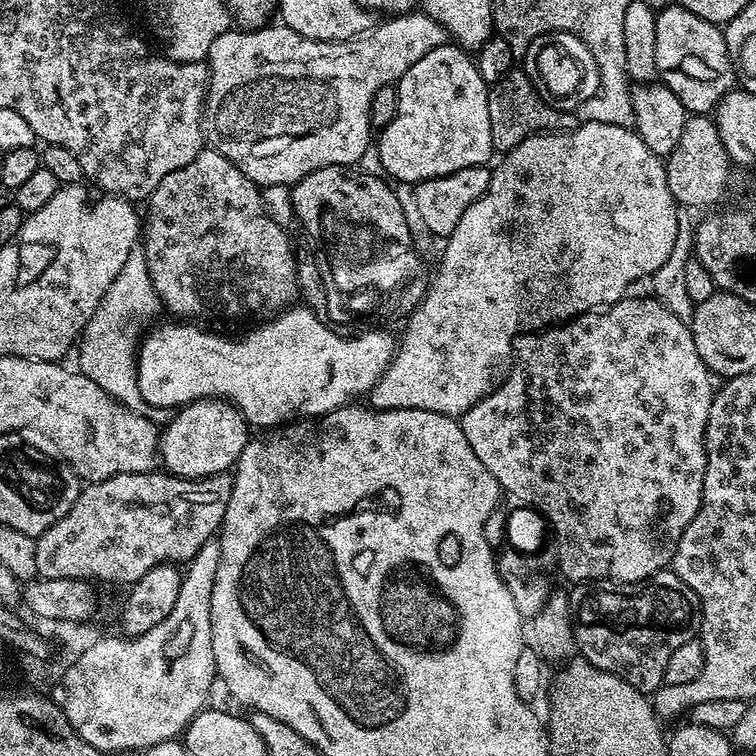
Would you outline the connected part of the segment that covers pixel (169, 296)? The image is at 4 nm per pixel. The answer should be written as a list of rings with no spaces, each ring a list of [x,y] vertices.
[[[205,147],[196,157],[194,162],[186,162],[182,170],[174,170],[158,182],[158,186],[152,191],[152,195],[146,201],[148,213],[142,216],[142,247],[145,254],[146,266],[150,276],[150,282],[160,298],[160,303],[166,309],[173,312],[173,317],[183,318],[192,322],[195,316],[204,316],[207,312],[221,312],[224,316],[264,316],[287,310],[297,303],[300,295],[299,282],[296,281],[297,256],[294,251],[293,241],[288,241],[288,236],[281,225],[275,224],[264,212],[264,203],[260,197],[261,189],[234,162],[230,162],[215,148]]]

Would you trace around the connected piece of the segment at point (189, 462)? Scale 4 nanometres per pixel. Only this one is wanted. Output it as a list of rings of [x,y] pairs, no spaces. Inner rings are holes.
[[[223,398],[193,400],[183,405],[176,414],[159,433],[158,460],[164,463],[161,464],[163,471],[171,475],[181,476],[184,480],[203,480],[206,476],[227,473],[248,445],[248,421],[234,404]]]

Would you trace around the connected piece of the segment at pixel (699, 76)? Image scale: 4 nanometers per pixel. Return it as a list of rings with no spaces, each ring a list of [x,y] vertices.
[[[670,2],[665,8],[655,13],[656,25],[652,28],[652,60],[660,71],[659,79],[682,102],[682,106],[690,114],[708,114],[720,103],[727,92],[733,91],[738,80],[738,72],[734,67],[732,56],[724,41],[721,25],[711,24],[706,18],[698,18],[690,10],[686,10],[678,2]]]

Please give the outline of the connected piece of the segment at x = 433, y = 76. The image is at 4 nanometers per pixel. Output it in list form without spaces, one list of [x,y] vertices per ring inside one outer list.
[[[445,42],[418,58],[418,62],[414,62],[414,66],[410,66],[410,70],[406,70],[404,77],[396,84],[398,114],[394,114],[394,122],[379,133],[383,175],[393,181],[401,180],[407,186],[415,186],[422,180],[454,174],[470,166],[487,165],[488,159],[494,156],[490,138],[489,87],[479,73],[477,61],[455,43]]]

